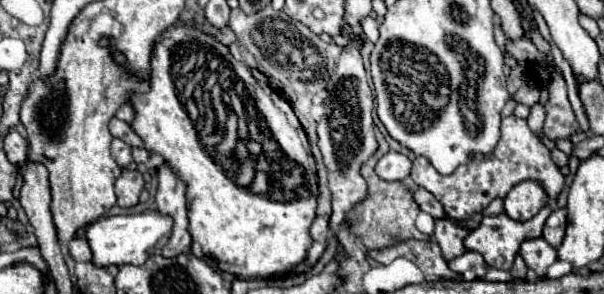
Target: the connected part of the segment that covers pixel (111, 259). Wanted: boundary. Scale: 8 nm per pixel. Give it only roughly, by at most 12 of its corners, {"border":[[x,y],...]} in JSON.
{"border":[[156,210],[78,228],[92,264],[142,266],[172,220]]}

